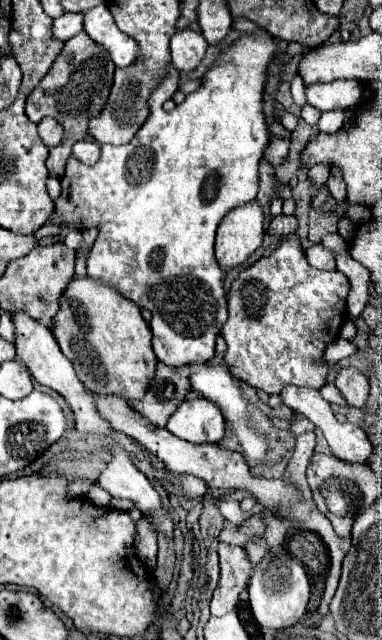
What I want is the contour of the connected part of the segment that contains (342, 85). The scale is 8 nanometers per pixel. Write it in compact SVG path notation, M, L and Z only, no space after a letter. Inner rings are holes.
M335 80L329 84L305 84L307 104L321 112L349 108L361 100L363 84L357 80Z

